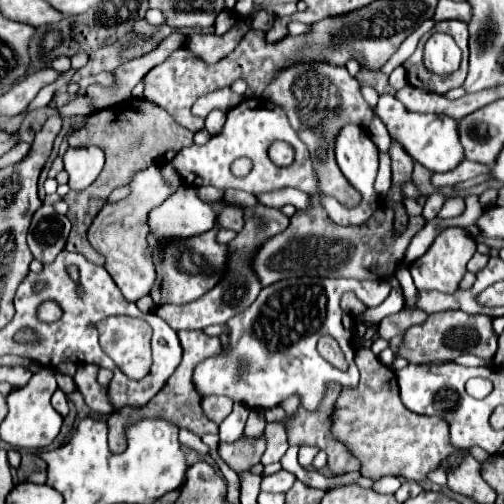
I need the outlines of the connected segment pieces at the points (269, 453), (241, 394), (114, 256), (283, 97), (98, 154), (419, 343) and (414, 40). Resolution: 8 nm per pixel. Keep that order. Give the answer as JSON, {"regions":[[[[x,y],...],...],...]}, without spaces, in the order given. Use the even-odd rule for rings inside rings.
{"regions":[[[[269,423],[265,427],[265,437],[267,437],[267,449],[261,457],[261,463],[263,465],[269,465],[273,461],[279,461],[285,451],[287,451],[287,433],[285,433],[285,427],[279,425],[279,423]]],[[[299,277],[299,279],[285,279],[285,281],[277,281],[269,287],[263,287],[259,297],[255,299],[255,303],[245,311],[239,313],[235,317],[231,317],[227,321],[229,327],[229,347],[227,351],[221,351],[221,355],[217,357],[209,357],[203,363],[199,363],[195,367],[193,373],[193,385],[195,389],[199,389],[201,397],[207,395],[225,395],[233,401],[239,401],[243,405],[247,405],[249,409],[271,409],[277,407],[283,399],[287,399],[293,393],[299,393],[301,403],[305,409],[315,411],[325,395],[325,383],[327,381],[337,381],[343,387],[357,387],[359,383],[359,371],[357,365],[353,361],[353,347],[351,347],[351,339],[353,339],[353,327],[345,329],[345,321],[343,321],[343,309],[339,307],[339,299],[345,291],[353,291],[367,307],[377,307],[379,303],[385,301],[385,297],[391,291],[391,285],[385,281],[357,281],[357,279],[315,279],[315,277]],[[329,335],[333,339],[339,341],[341,351],[349,363],[347,371],[339,371],[333,365],[329,365],[315,349],[317,339]]],[[[147,167],[143,171],[137,171],[129,179],[127,187],[131,191],[125,199],[109,203],[99,211],[99,215],[93,219],[93,223],[87,229],[87,239],[93,245],[93,249],[105,257],[105,269],[109,271],[121,293],[129,301],[137,301],[149,295],[155,281],[155,267],[147,255],[147,235],[149,235],[147,215],[153,207],[161,205],[171,191],[163,183],[159,167]]],[[[293,65],[277,73],[271,85],[263,91],[263,97],[271,99],[275,105],[287,111],[291,127],[297,129],[299,139],[307,145],[315,175],[319,179],[319,193],[331,197],[351,197],[351,183],[339,171],[335,163],[335,139],[343,125],[355,123],[369,127],[375,117],[375,111],[361,97],[359,83],[349,75],[345,67],[335,65]]],[[[69,147],[63,155],[65,171],[69,173],[69,187],[75,191],[87,189],[103,169],[103,151],[99,147]]],[[[443,311],[427,315],[421,325],[413,325],[403,333],[399,345],[399,357],[407,363],[433,363],[433,361],[455,361],[463,353],[471,353],[483,359],[491,359],[497,351],[497,335],[487,315],[467,315],[463,311]]],[[[417,27],[417,29],[415,29],[415,31],[413,31],[413,33],[411,33],[411,35],[409,35],[401,45],[399,45],[397,53],[395,53],[395,55],[393,55],[393,57],[383,65],[383,69],[381,69],[381,71],[389,75],[395,67],[399,67],[399,65],[401,65],[401,63],[403,63],[403,61],[413,53],[413,51],[415,51],[415,47],[417,47],[417,43],[419,43],[421,35],[423,35],[423,29],[421,29],[421,27]]]]}

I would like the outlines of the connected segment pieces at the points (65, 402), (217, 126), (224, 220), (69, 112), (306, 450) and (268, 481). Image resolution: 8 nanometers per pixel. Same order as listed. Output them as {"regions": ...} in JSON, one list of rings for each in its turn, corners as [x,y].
{"regions":[[[[55,391],[53,393],[53,399],[51,399],[51,403],[53,403],[53,407],[55,407],[55,411],[59,413],[59,415],[67,415],[69,413],[69,400],[68,396],[63,393],[63,391]]],[[[213,110],[207,115],[205,119],[205,129],[211,133],[211,135],[217,135],[226,121],[226,113],[221,110]]],[[[229,207],[229,209],[223,209],[217,217],[217,223],[223,227],[223,229],[231,229],[231,231],[241,231],[243,229],[243,211],[237,209],[237,207]]],[[[77,95],[73,101],[69,101],[65,107],[61,107],[63,117],[73,117],[73,115],[87,117],[87,115],[91,115],[95,111],[97,109],[93,107],[93,103],[91,103],[91,99],[87,95]]],[[[301,447],[301,449],[299,449],[299,465],[305,467],[305,469],[309,469],[313,457],[317,455],[317,451],[319,451],[317,447]]],[[[279,471],[279,473],[273,473],[269,477],[263,477],[263,483],[261,483],[261,491],[269,491],[269,493],[285,493],[293,487],[295,483],[295,475],[289,473],[289,471]]]]}

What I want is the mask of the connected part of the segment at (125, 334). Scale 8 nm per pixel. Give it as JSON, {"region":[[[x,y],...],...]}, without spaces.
{"region":[[[107,317],[99,323],[101,347],[131,379],[140,380],[152,365],[152,329],[135,317]]]}

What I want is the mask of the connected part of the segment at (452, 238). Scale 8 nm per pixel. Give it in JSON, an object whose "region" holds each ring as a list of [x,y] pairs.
{"region":[[[447,227],[435,239],[431,249],[421,259],[417,259],[415,263],[409,265],[415,287],[419,291],[435,289],[441,293],[453,293],[459,287],[459,281],[463,279],[463,275],[467,271],[467,261],[473,257],[473,253],[475,253],[475,239],[463,227]]]}

